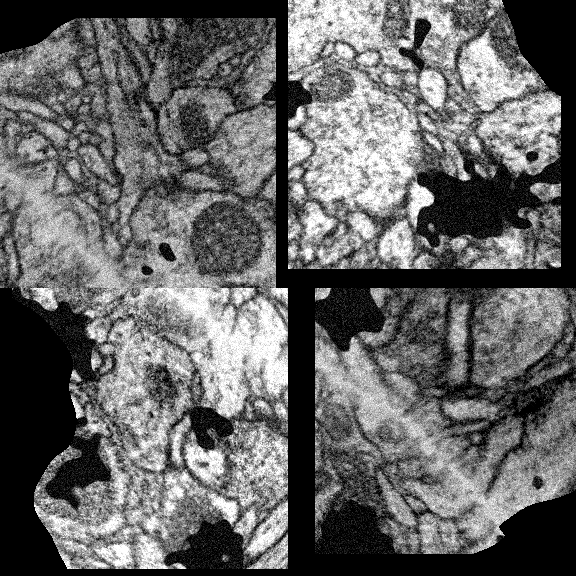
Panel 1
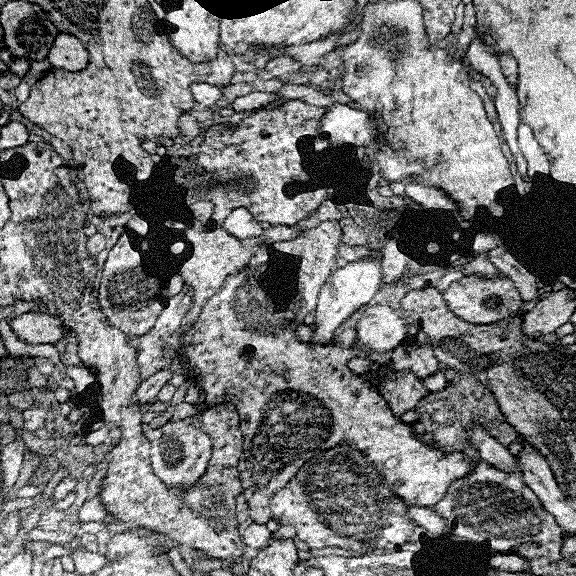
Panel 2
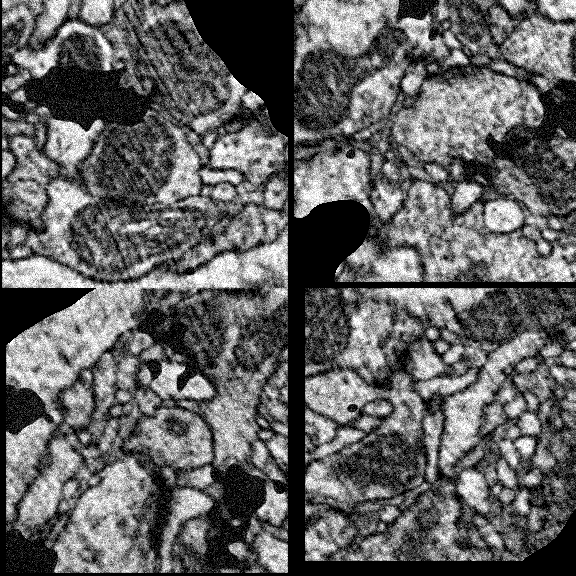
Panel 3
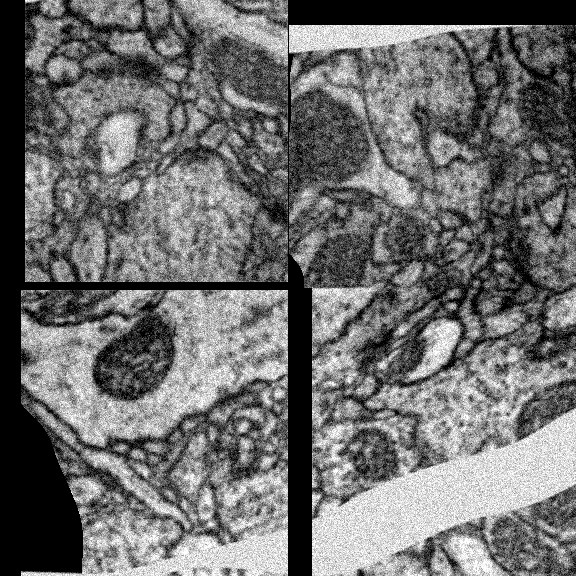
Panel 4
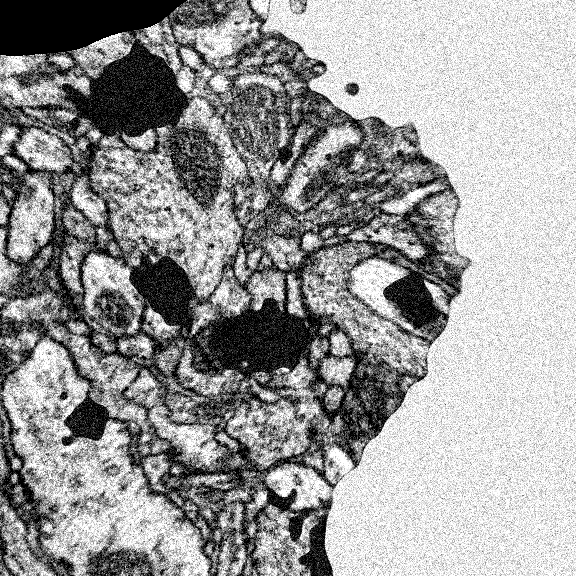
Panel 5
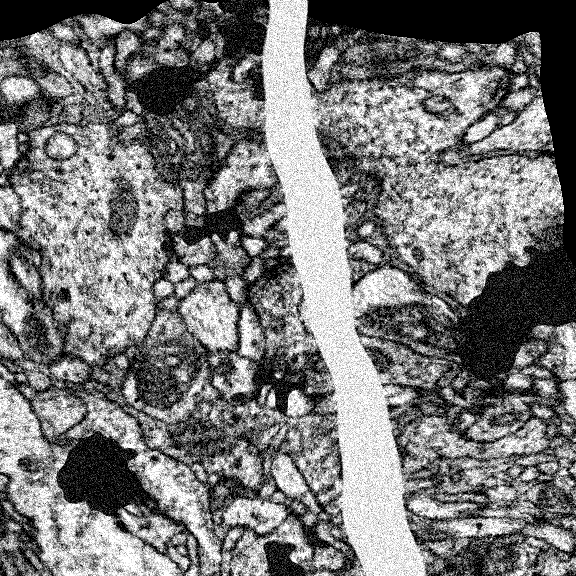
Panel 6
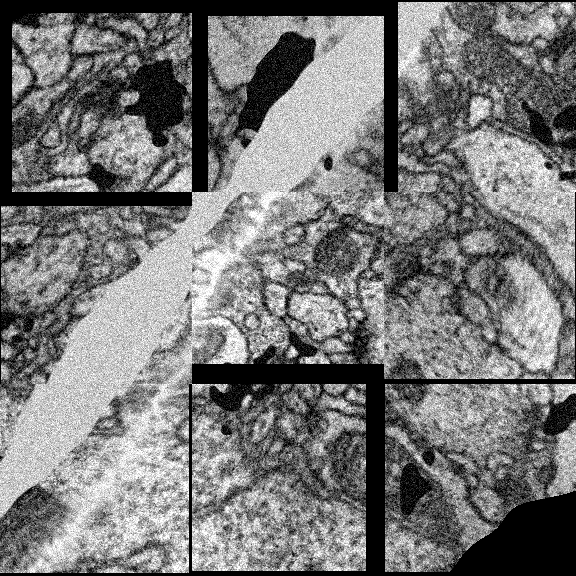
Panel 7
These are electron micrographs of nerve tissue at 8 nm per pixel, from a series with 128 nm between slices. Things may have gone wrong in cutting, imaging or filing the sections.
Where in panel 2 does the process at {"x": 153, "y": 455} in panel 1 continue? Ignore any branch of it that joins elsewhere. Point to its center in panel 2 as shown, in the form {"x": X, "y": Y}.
{"x": 334, "y": 501}

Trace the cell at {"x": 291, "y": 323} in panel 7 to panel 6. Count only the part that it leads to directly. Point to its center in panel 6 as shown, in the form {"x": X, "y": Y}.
{"x": 237, "y": 287}

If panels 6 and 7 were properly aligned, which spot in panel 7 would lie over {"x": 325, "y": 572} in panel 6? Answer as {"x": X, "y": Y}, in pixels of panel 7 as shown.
{"x": 57, "y": 154}

